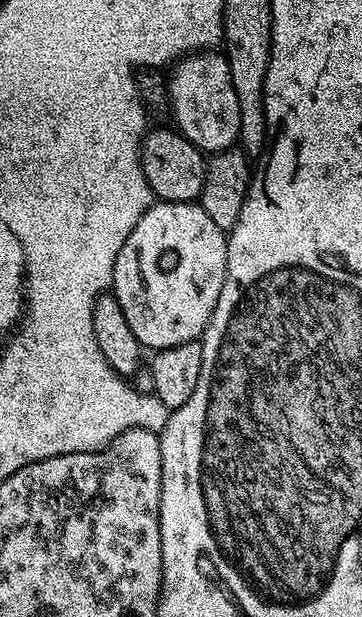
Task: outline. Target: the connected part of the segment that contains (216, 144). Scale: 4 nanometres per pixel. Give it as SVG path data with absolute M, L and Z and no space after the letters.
M202 50L176 61L171 71L173 73L168 73L167 83L171 120L176 131L186 136L205 154L224 152L226 148L234 147L238 143L241 131L239 130L239 98L235 98L235 86L231 82L229 61L220 51Z

